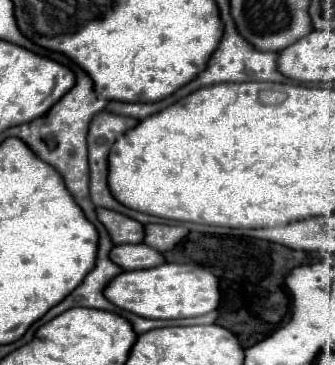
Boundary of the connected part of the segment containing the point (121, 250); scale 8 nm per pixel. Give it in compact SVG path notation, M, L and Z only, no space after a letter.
M124 244L114 246L110 252L110 258L114 264L122 266L124 270L144 270L144 268L156 268L164 264L164 256L158 250L152 250L148 244Z

